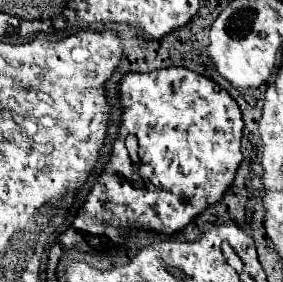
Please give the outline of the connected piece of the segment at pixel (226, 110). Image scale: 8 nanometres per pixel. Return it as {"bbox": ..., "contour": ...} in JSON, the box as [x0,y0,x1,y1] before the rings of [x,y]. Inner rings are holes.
{"bbox":[74,68,242,242],"contour":[[[166,68],[166,70],[146,72],[146,74],[142,74],[142,72],[128,72],[128,74],[124,74],[124,78],[118,82],[118,88],[120,88],[118,98],[122,100],[122,114],[120,114],[120,122],[118,122],[120,132],[118,132],[118,138],[116,138],[114,144],[112,144],[112,152],[110,152],[110,156],[108,156],[108,162],[106,162],[106,166],[104,166],[104,172],[102,172],[102,174],[98,176],[98,180],[94,182],[90,194],[88,194],[84,206],[82,206],[84,212],[80,212],[78,218],[74,220],[74,228],[80,230],[80,232],[106,236],[106,238],[110,238],[112,242],[122,242],[122,240],[124,240],[126,226],[130,226],[130,222],[132,222],[132,226],[152,228],[152,230],[164,232],[164,234],[174,234],[174,232],[182,230],[182,228],[184,228],[196,214],[200,214],[200,210],[204,210],[208,204],[218,202],[218,200],[224,196],[224,190],[232,184],[234,174],[236,174],[236,168],[238,168],[238,164],[242,162],[242,114],[240,108],[238,108],[236,100],[234,100],[224,88],[220,88],[216,82],[212,82],[210,78],[200,76],[200,74],[196,74],[196,72],[192,72],[192,70],[186,70],[186,68]],[[126,134],[136,134],[136,138],[138,138],[138,146],[140,146],[138,156],[140,156],[140,160],[138,160],[136,164],[130,160],[130,156],[128,156],[128,152],[126,152],[126,148],[124,148],[124,136],[126,136]]]}

